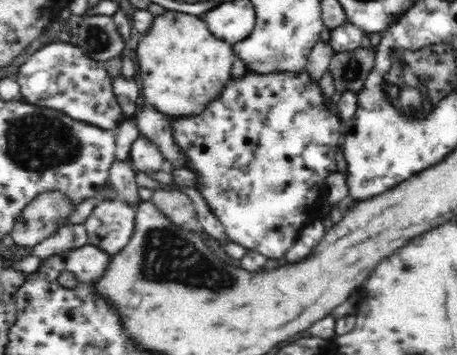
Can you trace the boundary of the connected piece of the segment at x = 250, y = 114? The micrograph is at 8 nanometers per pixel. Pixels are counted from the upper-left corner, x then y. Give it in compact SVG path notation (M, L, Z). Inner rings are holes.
M304 68L298 70L298 72L282 70L270 74L255 74L246 69L243 76L231 77L222 88L220 96L214 98L214 101L208 102L202 113L186 117L174 117L170 122L172 139L174 139L174 143L178 145L178 149L185 157L184 167L193 170L194 175L196 175L196 186L194 188L200 192L211 211L220 220L229 240L237 242L244 248L257 250L268 258L282 258L285 252L292 248L294 241L298 238L305 225L320 217L321 208L319 208L319 204L322 202L327 190L325 180L330 173L338 172L335 153L338 149L342 150L340 139L343 138L342 128L344 122L339 117L337 108L332 110L328 107L330 103L326 101L328 98L324 96L322 91L319 81L312 80Z

